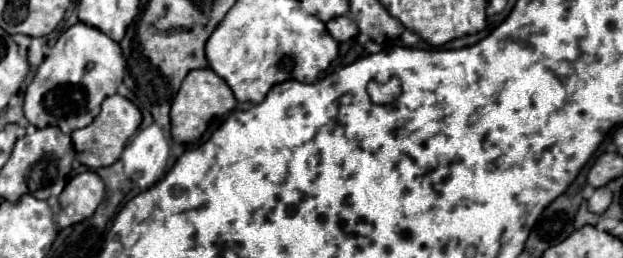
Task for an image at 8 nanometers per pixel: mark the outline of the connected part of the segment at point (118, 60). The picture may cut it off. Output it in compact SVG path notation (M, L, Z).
M74 24L68 28L50 54L40 64L32 84L26 88L24 114L36 128L58 126L70 134L88 126L98 114L104 98L116 94L126 73L126 61L118 42L88 24Z

